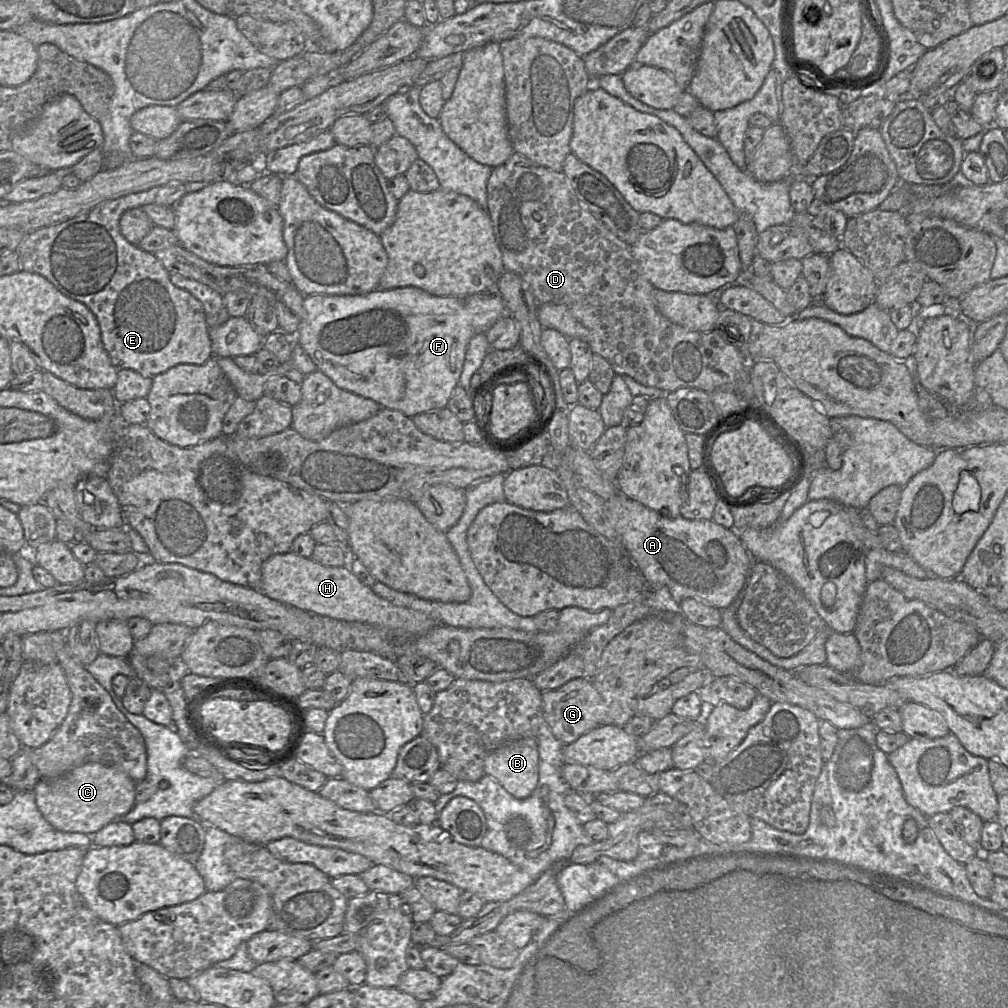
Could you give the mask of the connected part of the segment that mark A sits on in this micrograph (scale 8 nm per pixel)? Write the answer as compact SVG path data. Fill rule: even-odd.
M617 493L605 501L606 516L617 531L621 545L644 576L650 588L666 587L673 600L680 603L685 598L693 598L720 610L729 606L743 591L752 565L757 562L740 540L736 529L725 528L713 520L688 520L682 516L669 519L643 504ZM712 541L720 542L726 552L723 564L715 563L707 553L707 546Z

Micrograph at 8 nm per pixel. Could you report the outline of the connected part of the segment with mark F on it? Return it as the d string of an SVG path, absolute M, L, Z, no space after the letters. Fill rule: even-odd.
M401 287L389 290L376 289L363 295L325 295L315 294L304 297L304 318L293 341L298 342L312 361L317 370L328 376L339 388L345 389L364 398L377 402L381 408L395 409L407 417L439 410L448 404L454 389L459 385L467 346L477 334L486 333L501 318L506 317L506 307L499 294L481 292L470 296L434 296L416 287Z

